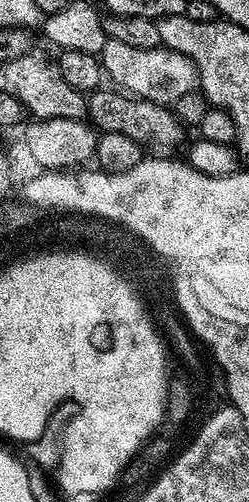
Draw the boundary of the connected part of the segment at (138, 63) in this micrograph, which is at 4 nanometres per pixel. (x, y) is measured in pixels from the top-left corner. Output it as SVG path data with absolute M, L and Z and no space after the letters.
M106 39L103 50L99 53L104 75L114 80L118 89L139 100L150 100L156 104L172 106L175 98L194 91L198 87L197 67L187 54L179 54L167 47L137 50L126 46L124 42Z

